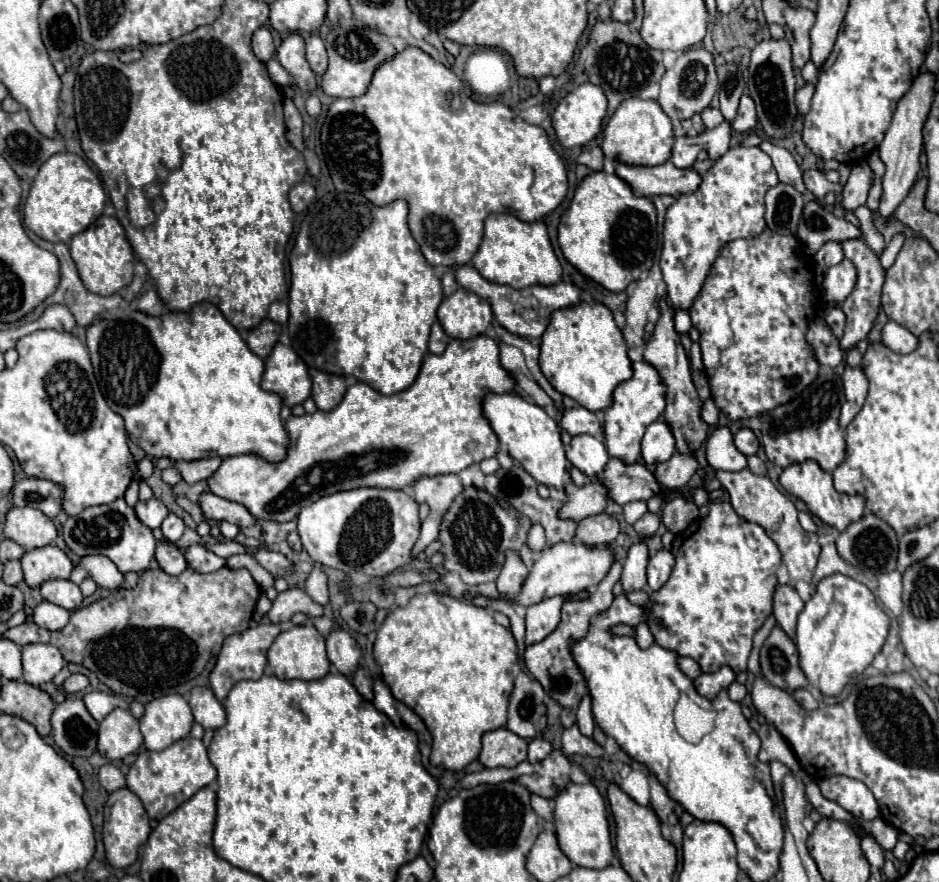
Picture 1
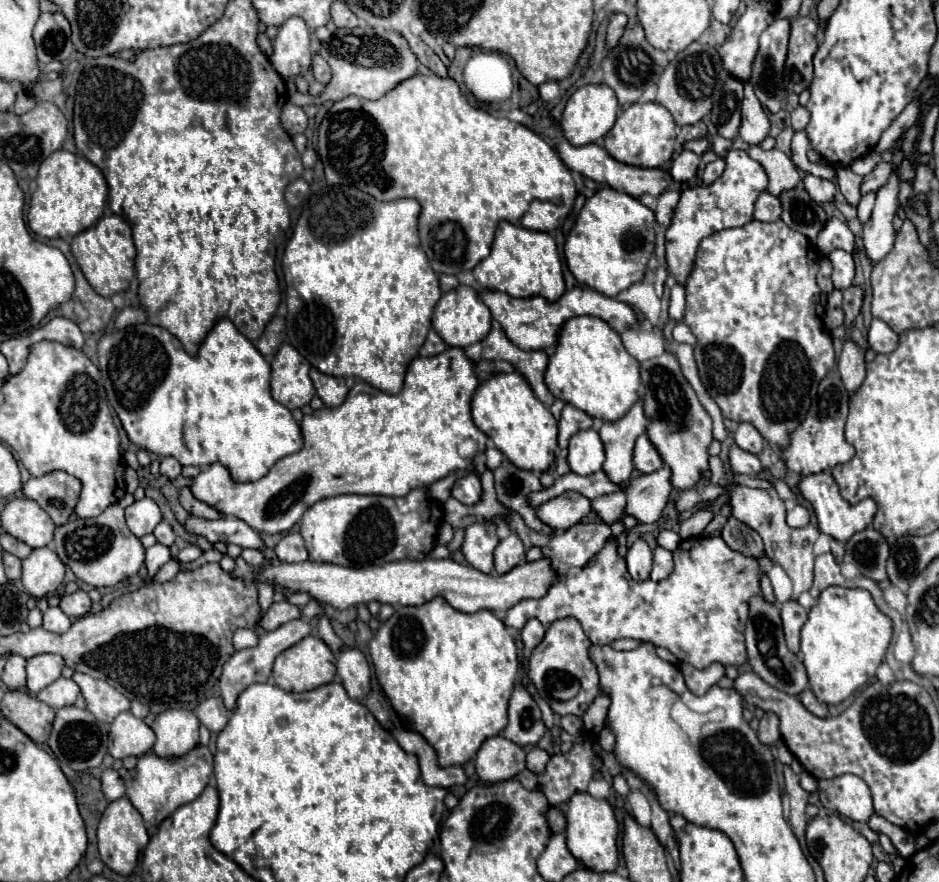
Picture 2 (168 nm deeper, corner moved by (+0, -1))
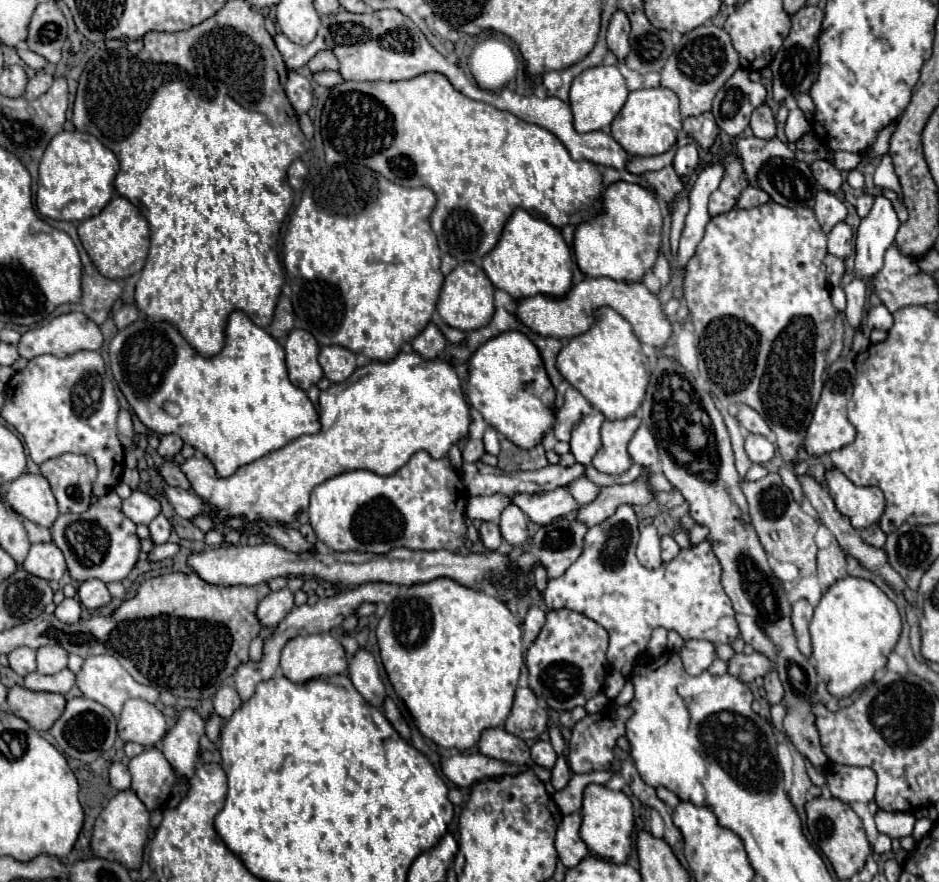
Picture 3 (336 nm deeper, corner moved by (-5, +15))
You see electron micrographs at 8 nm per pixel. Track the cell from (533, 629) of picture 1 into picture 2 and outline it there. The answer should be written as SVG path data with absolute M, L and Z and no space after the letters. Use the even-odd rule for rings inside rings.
M532 618L532 620L526 622L526 626L524 626L524 630L522 630L522 642L524 642L526 654L530 654L530 652L540 644L540 640L544 638L544 632L546 632L546 628L542 626L540 620Z

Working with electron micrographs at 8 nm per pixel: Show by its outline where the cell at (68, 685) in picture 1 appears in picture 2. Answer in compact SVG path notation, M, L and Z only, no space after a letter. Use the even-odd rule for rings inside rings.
M58 678L48 688L40 690L36 694L36 698L42 700L42 702L46 702L52 708L64 708L64 706L74 704L74 700L76 700L78 694L80 694L80 688L76 686L74 680L70 680L70 678Z

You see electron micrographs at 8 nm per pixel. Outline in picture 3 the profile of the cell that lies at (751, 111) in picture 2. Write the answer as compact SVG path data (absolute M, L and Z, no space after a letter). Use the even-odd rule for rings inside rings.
M761 104L751 114L751 130L757 138L773 138L775 136L775 116L767 104Z

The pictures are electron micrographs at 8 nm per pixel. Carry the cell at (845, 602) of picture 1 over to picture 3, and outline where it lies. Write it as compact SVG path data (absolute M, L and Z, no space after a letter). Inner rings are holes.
M847 576L837 580L829 590L823 594L821 602L815 608L813 620L809 624L811 632L811 644L813 644L813 658L815 658L815 670L825 680L827 690L835 698L843 698L853 694L859 686L873 680L875 672L885 668L889 652L895 648L899 634L901 634L901 616L895 606L895 602L871 580Z

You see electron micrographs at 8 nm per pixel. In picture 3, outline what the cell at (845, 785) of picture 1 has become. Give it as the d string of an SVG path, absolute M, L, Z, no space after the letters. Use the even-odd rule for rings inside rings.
M833 764L827 772L827 786L841 802L871 802L875 796L877 776L871 768Z

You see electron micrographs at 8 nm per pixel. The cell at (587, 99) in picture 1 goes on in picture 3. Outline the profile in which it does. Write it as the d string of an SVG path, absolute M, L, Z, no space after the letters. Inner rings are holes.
M615 66L587 68L583 74L579 74L573 80L571 92L569 92L575 130L577 132L593 132L593 130L601 130L603 126L611 124L613 118L623 108L627 94L629 94L629 90L625 86L625 78L619 74L619 70Z

